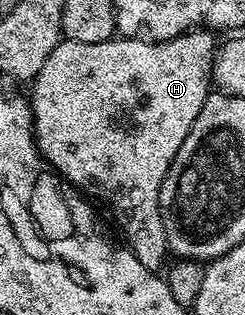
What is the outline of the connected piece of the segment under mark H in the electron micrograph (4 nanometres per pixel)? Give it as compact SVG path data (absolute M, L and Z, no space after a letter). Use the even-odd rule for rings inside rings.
M210 29L186 31L159 43L125 37L99 43L63 38L48 53L44 69L40 69L32 81L34 88L28 91L38 152L70 186L87 196L103 199L114 210L114 219L126 234L125 246L149 271L161 272L168 263L170 246L160 217L160 185L164 185L164 177L176 153L180 153L184 137L188 137L196 117L200 117L200 109L211 90L214 38L215 32Z

